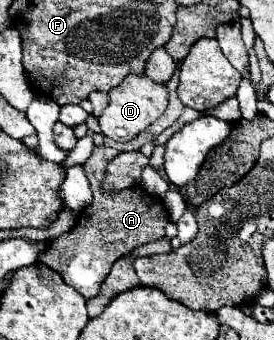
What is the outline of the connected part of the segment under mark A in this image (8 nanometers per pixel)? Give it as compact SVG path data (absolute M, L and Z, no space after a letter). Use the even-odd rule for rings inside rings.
M95 147L91 157L85 161L85 173L89 175L93 201L79 213L79 219L73 229L51 241L45 253L37 257L37 263L45 263L49 269L57 271L67 285L77 289L83 297L91 299L99 293L103 281L107 279L113 263L143 243L161 239L165 235L165 225L169 213L163 205L163 199L149 195L141 185L127 187L121 191L103 191L103 181L107 173L107 163L119 155L117 149Z

